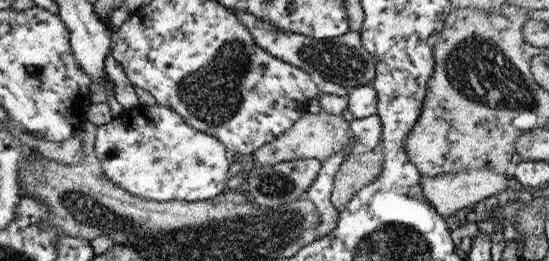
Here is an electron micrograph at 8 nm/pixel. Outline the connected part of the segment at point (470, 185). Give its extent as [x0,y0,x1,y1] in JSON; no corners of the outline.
[421,168,509,217]

